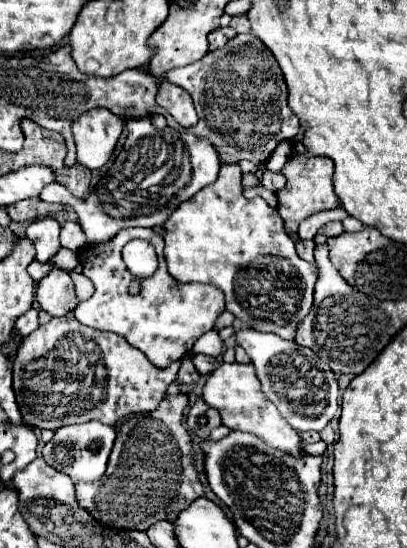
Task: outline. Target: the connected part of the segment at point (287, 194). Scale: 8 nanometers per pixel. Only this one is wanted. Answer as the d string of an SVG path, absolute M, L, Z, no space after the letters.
M295 155L285 163L281 173L287 177L287 185L277 193L277 199L279 199L277 211L285 221L287 234L297 242L299 240L297 229L301 221L305 221L307 217L319 211L335 209L339 205L339 197L333 191L333 161L329 157Z

